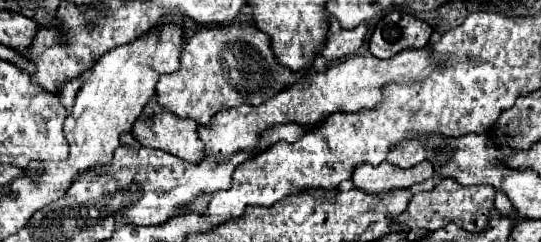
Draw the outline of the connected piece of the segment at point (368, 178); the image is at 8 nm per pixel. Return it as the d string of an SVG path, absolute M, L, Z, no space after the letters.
M383 161L381 165L361 163L359 167L355 167L355 175L351 177L351 181L353 181L355 189L369 191L371 195L381 195L385 191L413 187L415 183L421 183L421 181L433 177L433 173L435 173L435 169L429 161L423 161L411 169L391 167L387 161Z

